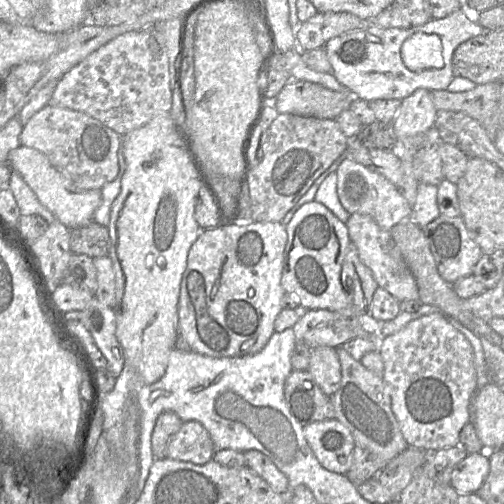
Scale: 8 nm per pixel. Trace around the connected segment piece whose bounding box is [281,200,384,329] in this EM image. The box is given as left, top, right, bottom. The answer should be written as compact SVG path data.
M312 200L297 209L285 228L288 239L284 250L284 268L281 278L285 293L296 295L299 304L308 310L336 311L351 319L367 321L372 327L378 329L384 322L373 319L370 314L355 313L352 300L341 283L342 263L352 246L346 224L325 205Z

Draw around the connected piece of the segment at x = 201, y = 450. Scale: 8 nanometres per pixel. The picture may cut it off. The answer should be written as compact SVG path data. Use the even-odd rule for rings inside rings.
M198 421L183 422L167 446L166 458L202 465L216 452L207 429Z

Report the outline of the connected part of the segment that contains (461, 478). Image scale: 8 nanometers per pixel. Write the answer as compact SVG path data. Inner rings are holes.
M488 453L468 454L452 470L450 485L461 494L475 494L490 470Z

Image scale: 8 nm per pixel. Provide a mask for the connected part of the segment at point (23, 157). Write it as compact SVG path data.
M21 145L10 151L8 160L12 171L21 175L35 193L39 202L65 227L76 229L93 221L93 214L101 204L101 190L77 189L52 166L43 153L33 148Z

